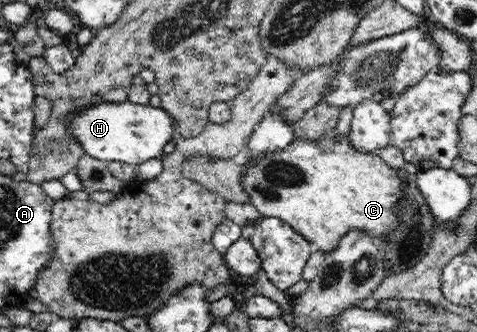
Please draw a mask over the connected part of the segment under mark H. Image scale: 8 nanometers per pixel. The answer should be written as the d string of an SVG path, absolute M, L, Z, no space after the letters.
M129 101L123 102L103 102L103 104L94 105L93 108L80 111L74 116L70 123L70 128L74 135L78 137L81 146L85 149L85 154L101 161L121 161L123 164L133 165L134 167L143 164L144 161L161 158L164 147L170 141L179 139L178 123L169 115L167 110L159 107L139 105Z

